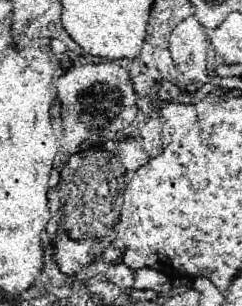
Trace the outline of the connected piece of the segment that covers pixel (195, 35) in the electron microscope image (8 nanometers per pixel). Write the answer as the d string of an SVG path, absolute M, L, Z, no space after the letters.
M188 16L186 20L182 20L170 34L168 50L176 66L180 68L182 76L188 80L194 80L200 84L204 82L216 84L216 80L206 76L208 48L210 48L210 40L194 16Z

